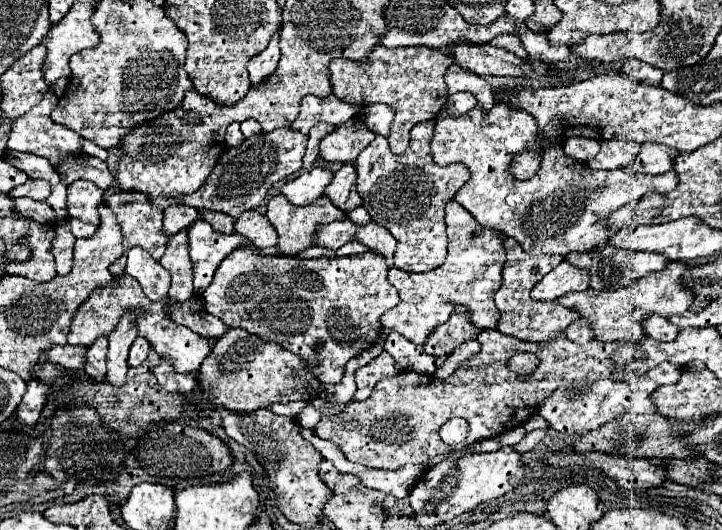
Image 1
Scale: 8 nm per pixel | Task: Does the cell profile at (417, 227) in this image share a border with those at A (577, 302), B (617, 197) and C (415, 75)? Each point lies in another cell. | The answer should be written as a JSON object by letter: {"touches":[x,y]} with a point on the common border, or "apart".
{"A":"apart","B":{"touches":[449,164]},"C":{"touches":[409,138]}}

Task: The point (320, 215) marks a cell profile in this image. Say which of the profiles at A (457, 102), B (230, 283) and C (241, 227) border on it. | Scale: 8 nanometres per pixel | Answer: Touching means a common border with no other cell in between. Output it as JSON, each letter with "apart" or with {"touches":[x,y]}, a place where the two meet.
{"A":"apart","B":{"touches":[288,255]},"C":{"touches":[273,227]}}

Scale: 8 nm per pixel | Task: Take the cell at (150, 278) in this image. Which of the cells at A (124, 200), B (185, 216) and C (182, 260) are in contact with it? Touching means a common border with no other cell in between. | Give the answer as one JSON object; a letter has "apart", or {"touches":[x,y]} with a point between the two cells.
{"A":{"touches":[143,249]},"B":"apart","C":{"touches":[170,277]}}

